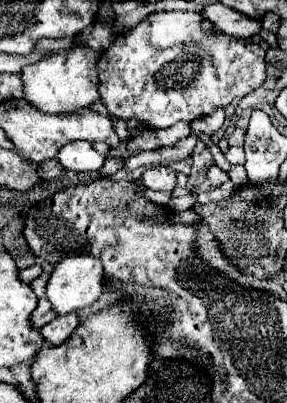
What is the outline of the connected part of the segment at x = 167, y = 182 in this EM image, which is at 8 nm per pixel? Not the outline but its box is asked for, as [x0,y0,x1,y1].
[141,165,177,191]

